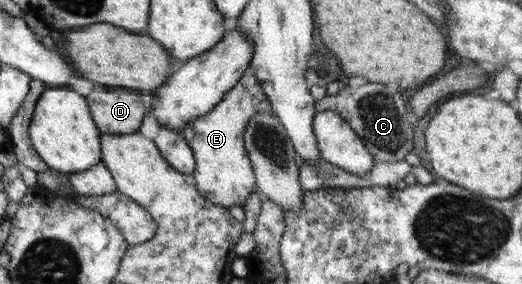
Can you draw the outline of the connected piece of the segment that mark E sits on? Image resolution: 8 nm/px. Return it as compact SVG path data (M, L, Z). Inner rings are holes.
M248 68L242 80L226 93L213 111L191 121L181 130L197 157L197 167L192 176L198 189L211 203L227 208L243 206L247 197L257 190L257 178L246 150L245 137L247 124L259 112L274 115L269 97L263 93L257 75Z

